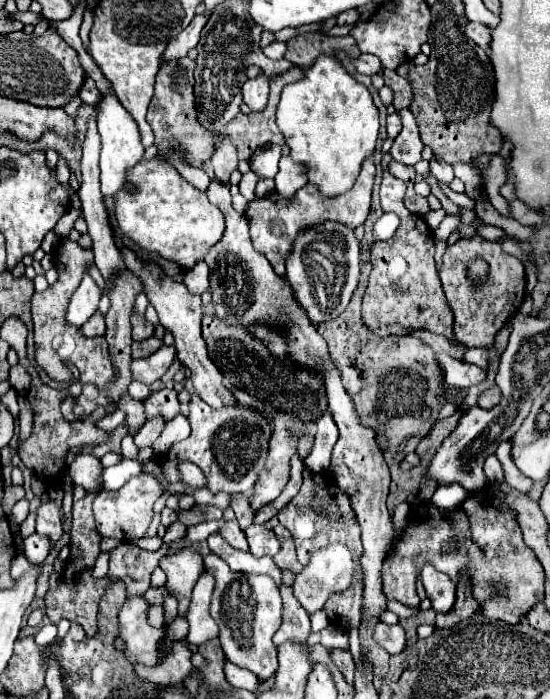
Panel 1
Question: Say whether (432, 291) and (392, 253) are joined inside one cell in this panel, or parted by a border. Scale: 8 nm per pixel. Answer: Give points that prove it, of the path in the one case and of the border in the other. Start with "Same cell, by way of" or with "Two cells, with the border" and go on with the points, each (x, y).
Same cell, by way of (413, 253)

